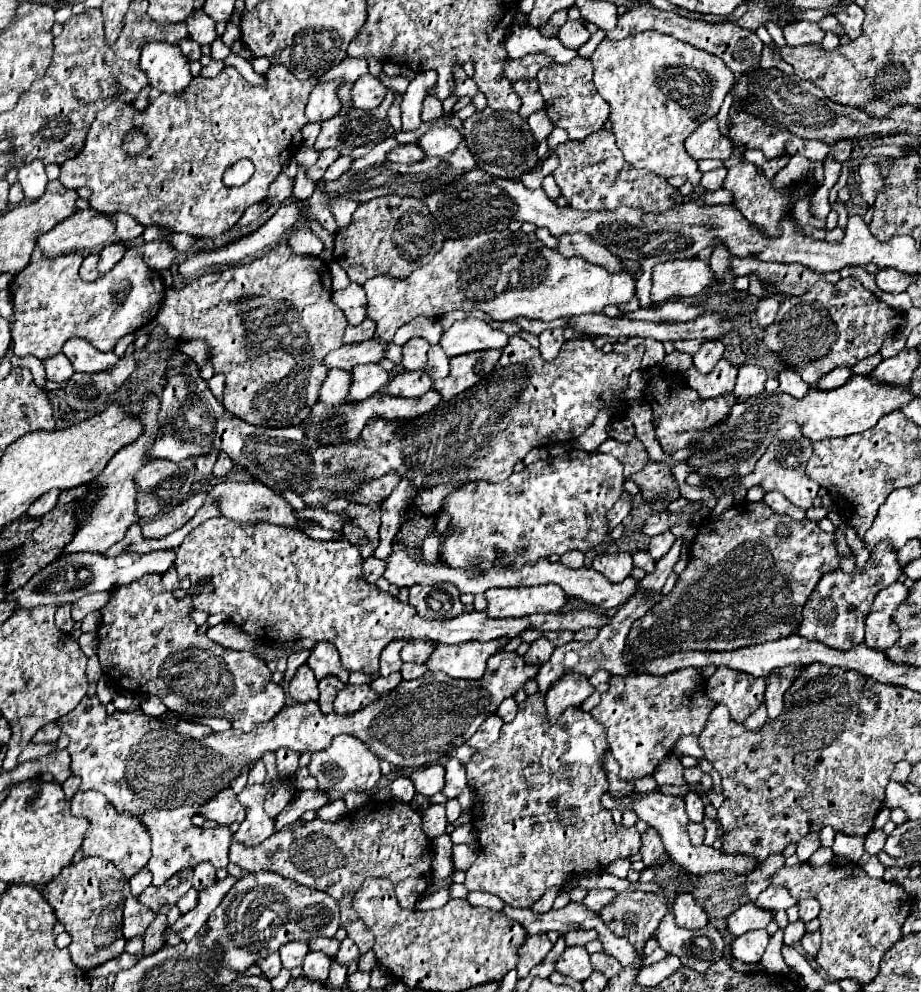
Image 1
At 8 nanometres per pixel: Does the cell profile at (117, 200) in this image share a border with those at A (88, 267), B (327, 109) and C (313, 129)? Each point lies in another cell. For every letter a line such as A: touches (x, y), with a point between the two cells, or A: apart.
A: apart
B: touches (307, 102)
C: touches (301, 133)

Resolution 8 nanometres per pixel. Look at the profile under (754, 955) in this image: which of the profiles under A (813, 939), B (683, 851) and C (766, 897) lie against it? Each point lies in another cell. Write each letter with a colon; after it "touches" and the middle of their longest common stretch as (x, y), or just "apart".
A: apart
B: apart
C: apart

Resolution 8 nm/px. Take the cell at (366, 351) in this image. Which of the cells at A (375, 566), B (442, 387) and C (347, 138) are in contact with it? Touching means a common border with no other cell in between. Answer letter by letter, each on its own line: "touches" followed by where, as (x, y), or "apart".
A: apart
B: apart
C: apart

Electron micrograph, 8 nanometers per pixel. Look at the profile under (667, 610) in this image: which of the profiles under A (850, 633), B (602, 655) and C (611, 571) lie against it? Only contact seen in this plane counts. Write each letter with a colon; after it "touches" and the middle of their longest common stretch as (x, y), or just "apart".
A: touches (810, 595)
B: touches (641, 618)
C: apart

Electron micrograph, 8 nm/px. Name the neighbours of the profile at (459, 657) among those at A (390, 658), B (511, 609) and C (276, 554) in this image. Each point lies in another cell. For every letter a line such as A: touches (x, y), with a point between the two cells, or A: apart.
A: apart
B: apart
C: touches (472, 640)

